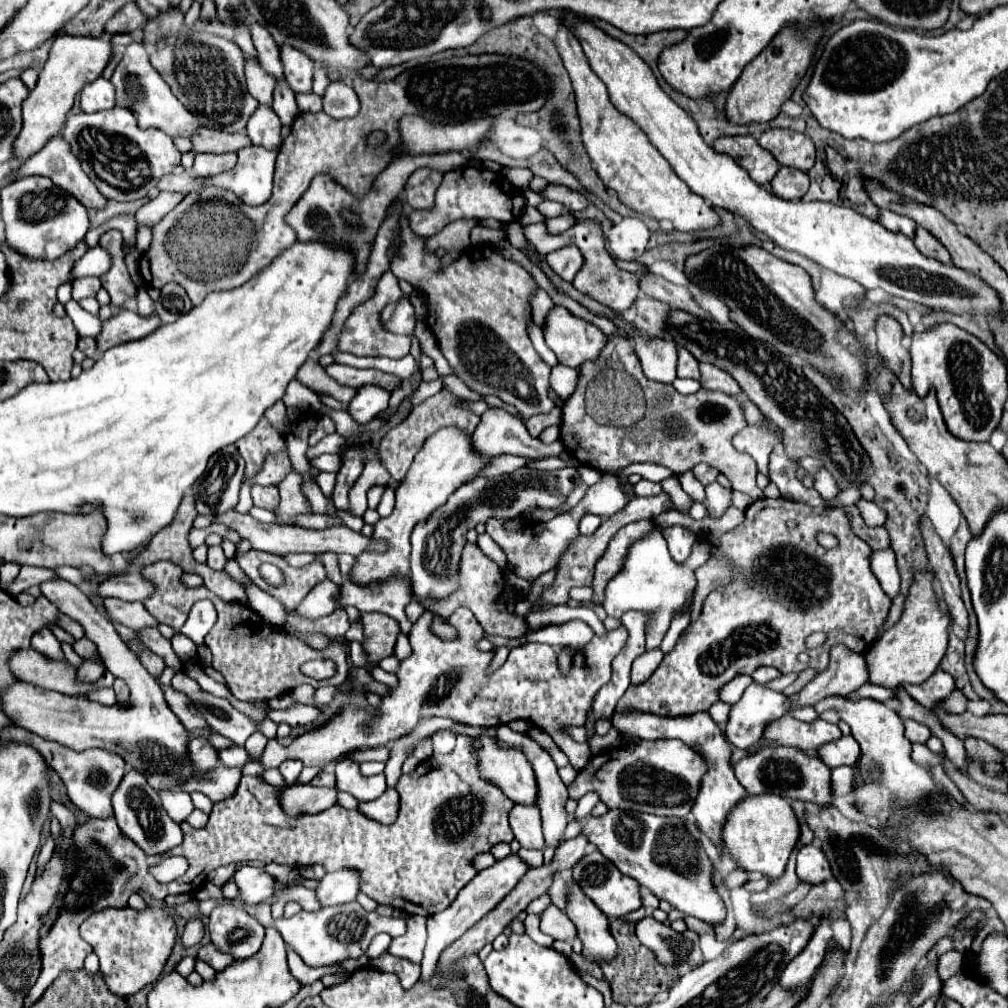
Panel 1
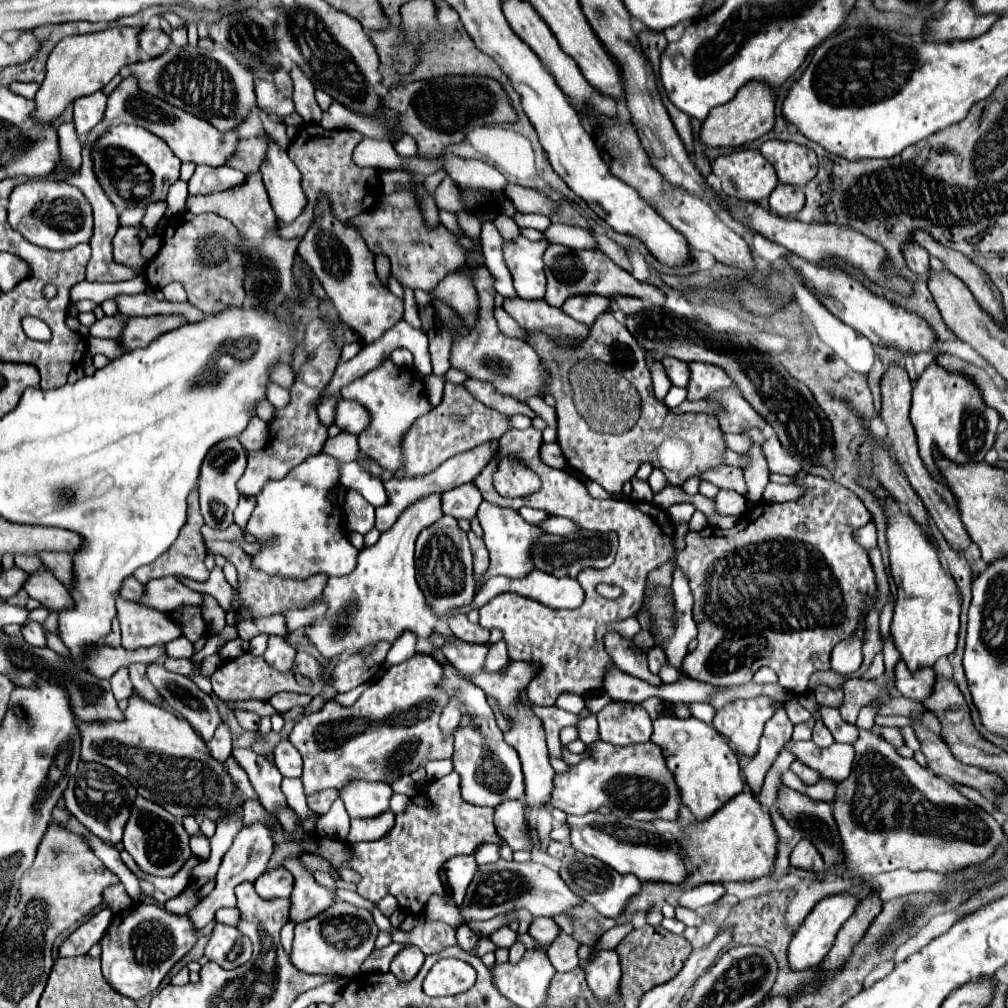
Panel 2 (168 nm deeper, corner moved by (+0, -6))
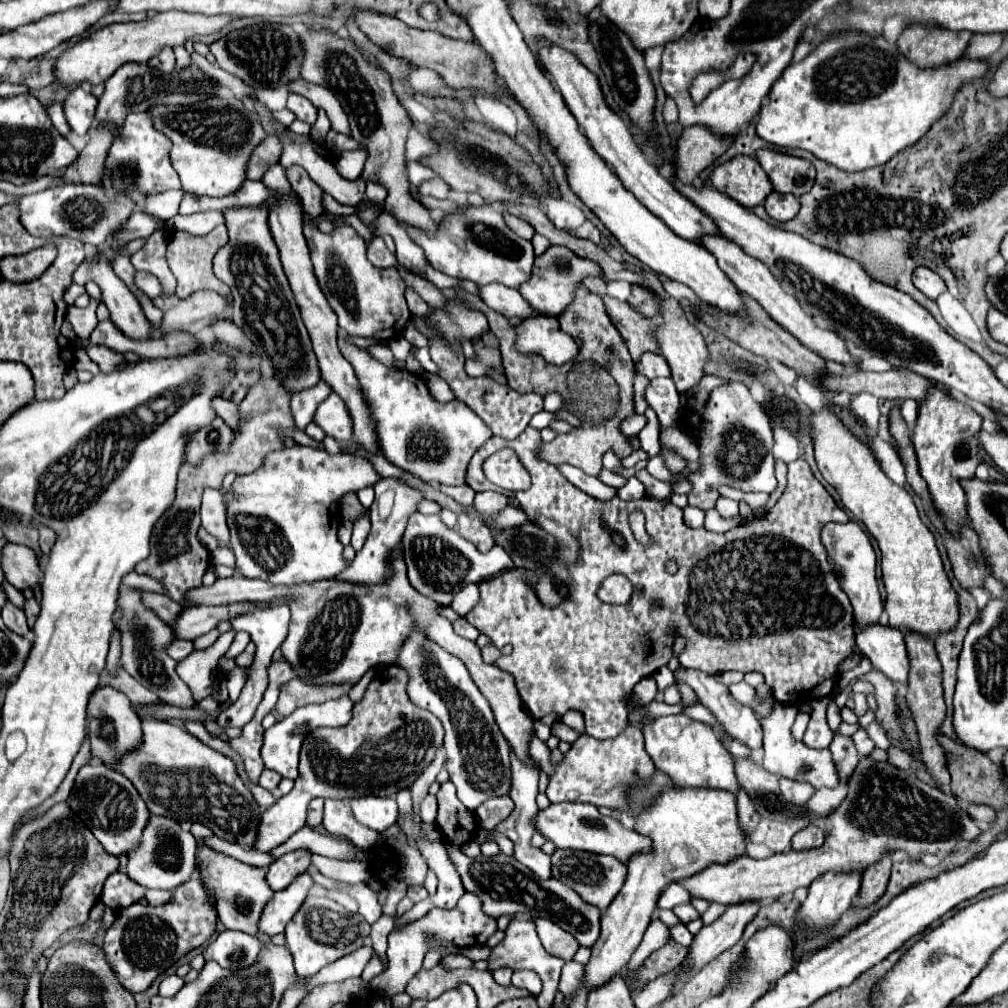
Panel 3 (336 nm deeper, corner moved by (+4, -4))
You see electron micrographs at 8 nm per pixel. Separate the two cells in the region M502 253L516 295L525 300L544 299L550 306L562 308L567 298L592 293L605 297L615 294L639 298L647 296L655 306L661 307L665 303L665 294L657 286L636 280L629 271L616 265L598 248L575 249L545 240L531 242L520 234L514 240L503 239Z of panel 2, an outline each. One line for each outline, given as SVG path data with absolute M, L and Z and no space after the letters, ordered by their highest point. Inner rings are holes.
M525 236L514 240L503 239L504 263L512 277L517 297L525 300L543 300L546 291L543 255L548 241L532 241Z
M549 243L543 255L546 291L544 300L554 306L562 308L567 298L589 293L610 297L611 295L627 295L633 297L647 296L655 306L663 306L665 294L657 286L647 282L640 282L629 271L616 265L600 249L575 249L563 244Z

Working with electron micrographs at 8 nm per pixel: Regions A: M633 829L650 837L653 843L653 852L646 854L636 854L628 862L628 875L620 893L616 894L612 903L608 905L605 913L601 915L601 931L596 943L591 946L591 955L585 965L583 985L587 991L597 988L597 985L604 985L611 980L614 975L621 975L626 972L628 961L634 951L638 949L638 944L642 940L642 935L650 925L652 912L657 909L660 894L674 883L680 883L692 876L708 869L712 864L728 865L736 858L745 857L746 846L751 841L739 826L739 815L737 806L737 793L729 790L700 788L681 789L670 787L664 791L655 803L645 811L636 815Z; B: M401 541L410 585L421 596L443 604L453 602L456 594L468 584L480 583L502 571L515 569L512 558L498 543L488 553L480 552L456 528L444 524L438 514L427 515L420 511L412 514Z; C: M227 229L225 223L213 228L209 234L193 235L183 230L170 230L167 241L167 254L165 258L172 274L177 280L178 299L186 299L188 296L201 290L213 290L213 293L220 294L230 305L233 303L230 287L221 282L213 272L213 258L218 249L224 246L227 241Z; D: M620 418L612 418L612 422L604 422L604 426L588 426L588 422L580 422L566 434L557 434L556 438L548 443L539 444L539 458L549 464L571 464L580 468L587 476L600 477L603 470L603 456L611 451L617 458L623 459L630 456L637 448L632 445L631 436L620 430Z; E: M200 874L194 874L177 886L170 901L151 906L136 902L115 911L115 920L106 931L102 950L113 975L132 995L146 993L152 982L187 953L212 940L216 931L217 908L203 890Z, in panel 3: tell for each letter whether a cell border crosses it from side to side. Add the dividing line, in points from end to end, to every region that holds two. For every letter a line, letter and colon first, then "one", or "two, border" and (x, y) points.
A: one
B: one
C: one
D: one
E: one

